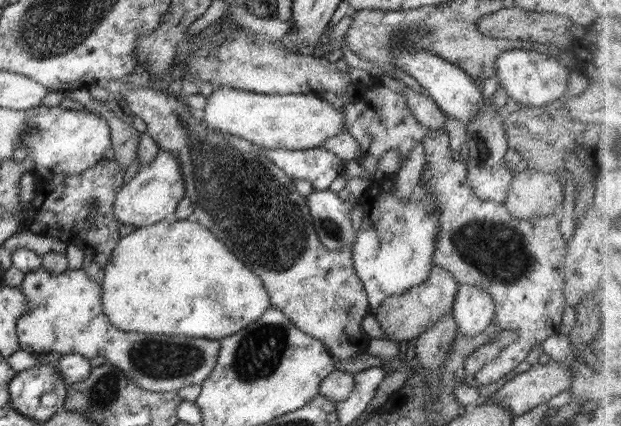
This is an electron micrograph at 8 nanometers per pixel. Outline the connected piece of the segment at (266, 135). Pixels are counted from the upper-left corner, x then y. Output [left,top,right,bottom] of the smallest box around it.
[200,87,345,149]

